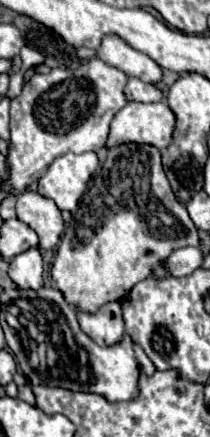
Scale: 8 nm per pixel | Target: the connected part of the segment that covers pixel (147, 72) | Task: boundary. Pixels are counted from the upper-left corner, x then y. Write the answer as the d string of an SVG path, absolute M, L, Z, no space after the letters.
M106 36L102 40L102 46L98 48L98 58L102 58L106 64L126 72L128 76L140 78L148 84L160 84L162 80L162 68L146 54L136 52L130 48L124 40L116 36Z

